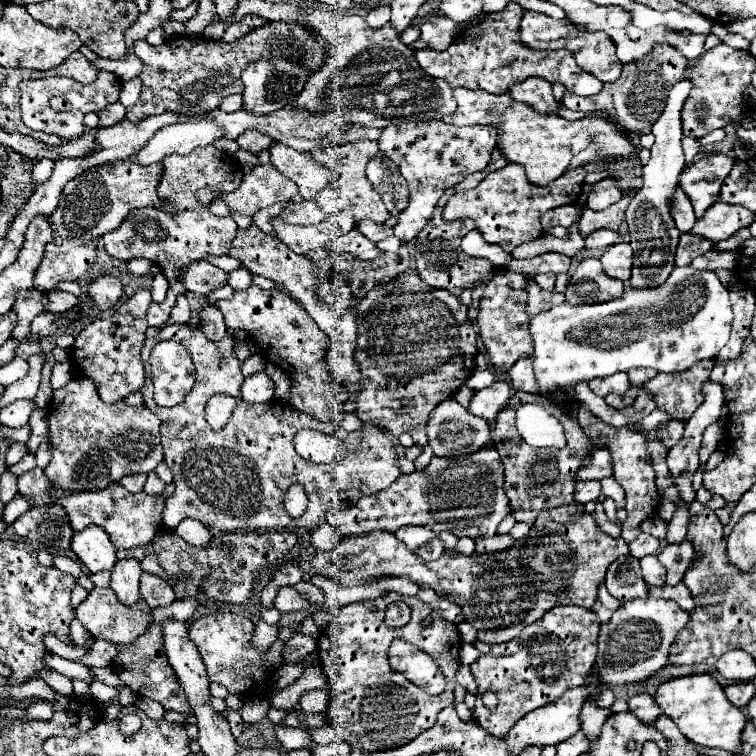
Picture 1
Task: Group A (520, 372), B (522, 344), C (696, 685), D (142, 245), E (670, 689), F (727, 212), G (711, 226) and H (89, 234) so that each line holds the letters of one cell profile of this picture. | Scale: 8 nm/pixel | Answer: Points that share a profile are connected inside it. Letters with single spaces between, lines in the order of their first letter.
A
B
C E
D
F G
H

